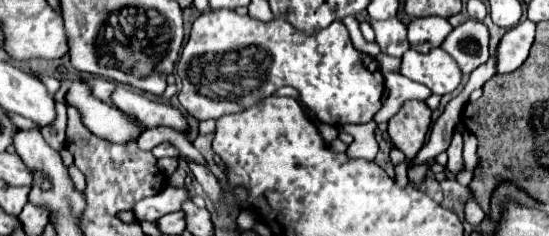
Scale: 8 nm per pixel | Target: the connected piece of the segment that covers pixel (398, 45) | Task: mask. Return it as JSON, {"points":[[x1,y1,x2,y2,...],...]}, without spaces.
{"points":[[392,17,392,19,386,19,386,21,376,21,376,19,370,19,370,25,376,33,376,43,380,45,380,49,392,57,402,57,410,45,408,45,408,39,406,39,406,25]]}

